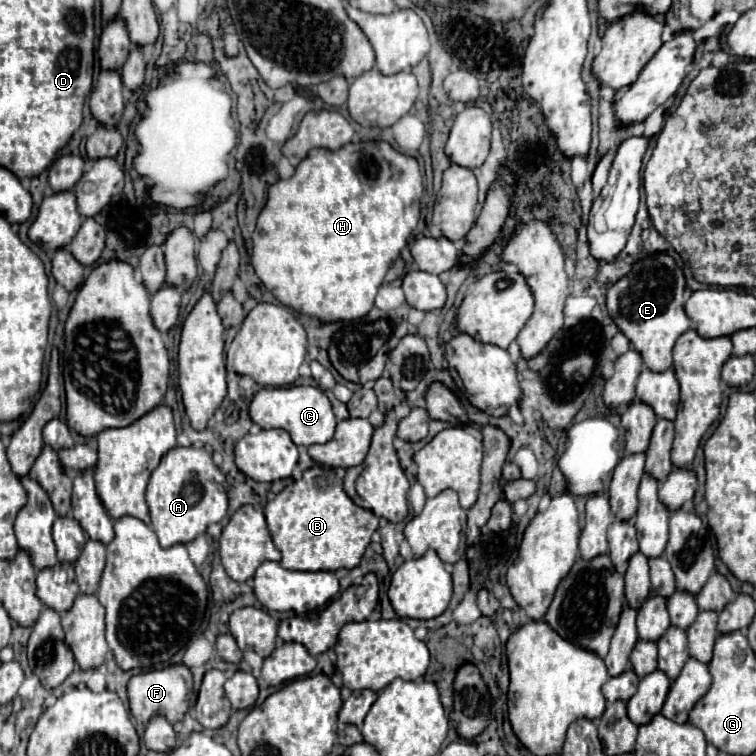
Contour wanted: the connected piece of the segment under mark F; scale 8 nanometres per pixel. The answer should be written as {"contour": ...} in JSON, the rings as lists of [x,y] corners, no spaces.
{"contour":[[[178,664],[178,666],[164,668],[164,670],[152,670],[152,672],[132,676],[132,680],[128,682],[128,698],[130,698],[132,716],[142,724],[146,724],[154,716],[166,716],[170,724],[180,722],[188,710],[188,700],[186,700],[188,674],[190,670],[184,664]]]}

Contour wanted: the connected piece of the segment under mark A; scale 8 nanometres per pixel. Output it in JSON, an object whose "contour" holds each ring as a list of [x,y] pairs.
{"contour":[[[176,446],[152,472],[146,488],[146,502],[152,516],[152,528],[160,538],[160,546],[170,548],[174,544],[188,544],[196,536],[204,534],[210,524],[220,522],[226,516],[226,480],[206,448],[196,450],[192,446]]]}

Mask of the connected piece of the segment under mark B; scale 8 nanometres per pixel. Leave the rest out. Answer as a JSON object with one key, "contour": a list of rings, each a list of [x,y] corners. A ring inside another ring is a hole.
{"contour":[[[318,464],[306,470],[300,480],[288,484],[272,502],[268,502],[264,514],[272,540],[282,554],[280,566],[284,566],[286,570],[328,570],[328,572],[336,572],[342,568],[350,570],[360,564],[366,546],[370,546],[370,536],[378,528],[376,514],[356,506],[344,492],[342,480],[336,476],[336,472],[328,466]]]}

